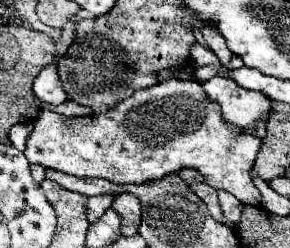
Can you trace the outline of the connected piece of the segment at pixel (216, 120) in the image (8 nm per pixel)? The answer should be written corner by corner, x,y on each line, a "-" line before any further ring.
173,79
167,83
157,83
149,89
139,89
131,97
119,101
111,111
99,115
69,119
53,111
41,111
39,117
35,119
33,133
29,135
25,157
29,159
29,163
39,163
45,165
47,169
57,169
77,177
101,177
119,185
161,179
163,175
175,173
185,167
197,169
199,173
205,175
205,183
209,183
213,189
217,191
225,189
227,193
235,195
243,205
247,203
259,205
261,193
253,185
249,175
259,149
261,149
261,139
255,133
247,133
241,127
227,123
219,111
219,105
207,99
201,83

